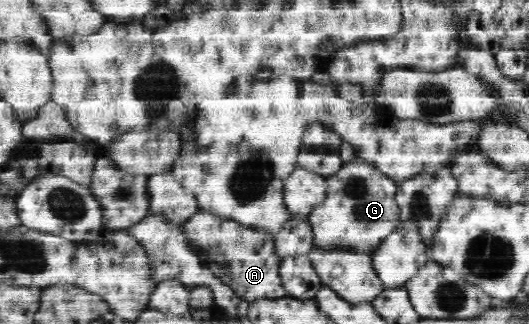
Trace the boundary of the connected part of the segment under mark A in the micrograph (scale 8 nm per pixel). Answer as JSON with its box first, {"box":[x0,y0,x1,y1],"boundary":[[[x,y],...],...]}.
{"box":[183,209,288,303],"boundary":[[[198,209],[183,224],[183,230],[201,262],[223,283],[229,284],[237,296],[243,295],[243,299],[252,303],[257,299],[279,299],[288,295],[279,275],[282,260],[275,248],[275,235],[265,228],[247,227],[238,220]]]}

